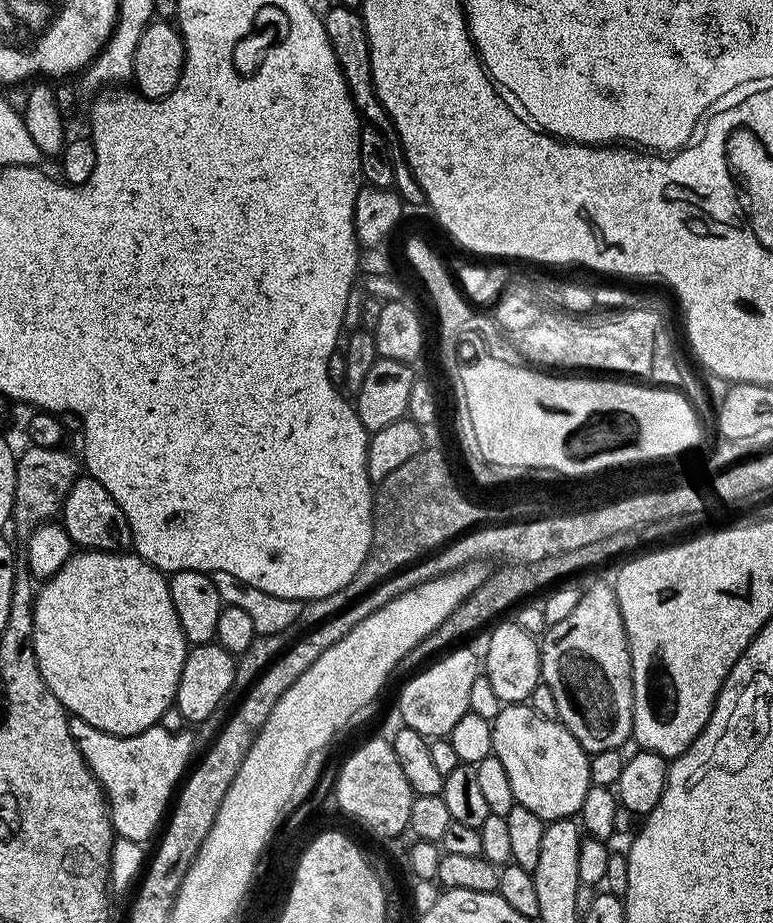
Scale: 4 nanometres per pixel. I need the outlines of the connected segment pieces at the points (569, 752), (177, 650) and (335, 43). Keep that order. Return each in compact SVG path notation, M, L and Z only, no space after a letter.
M531 703L505 704L498 718L492 722L492 755L502 762L506 775L510 777L510 790L514 790L517 804L526 806L538 814L538 818L545 822L566 820L575 817L582 806L582 798L586 798L586 790L592 787L590 778L589 753L570 734L570 730L560 723L559 719L542 718L532 709Z
M76 550L64 563L62 570L58 570L58 574L54 574L49 580L43 581L39 585L34 606L34 634L32 635L34 654L46 686L50 686L50 690L56 695L58 702L62 702L62 706L67 708L75 719L90 722L90 726L115 736L133 736L148 728L157 727L163 721L160 719L167 714L168 708L170 712L176 699L178 678L182 674L182 666L185 658L188 657L190 645L180 629L178 614L174 610L174 602L170 598L168 581L169 577L165 573L159 572L157 568L147 564L141 556L135 555L131 551L89 552Z
M337 6L332 8L322 16L326 38L336 55L338 66L344 75L346 86L350 90L350 98L354 102L356 112L361 121L367 127L376 128L384 136L395 137L396 127L392 125L392 120L388 117L388 112L382 106L378 94L374 90L374 78L370 70L370 48L368 46L368 35L364 26L364 18L356 8L346 8Z

